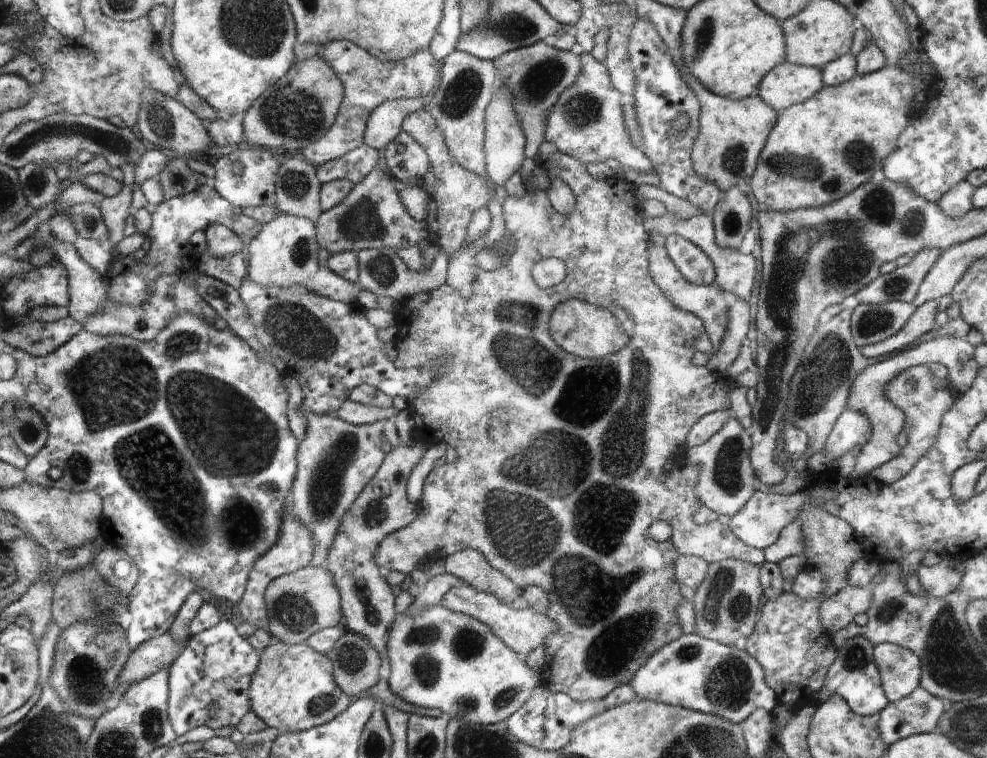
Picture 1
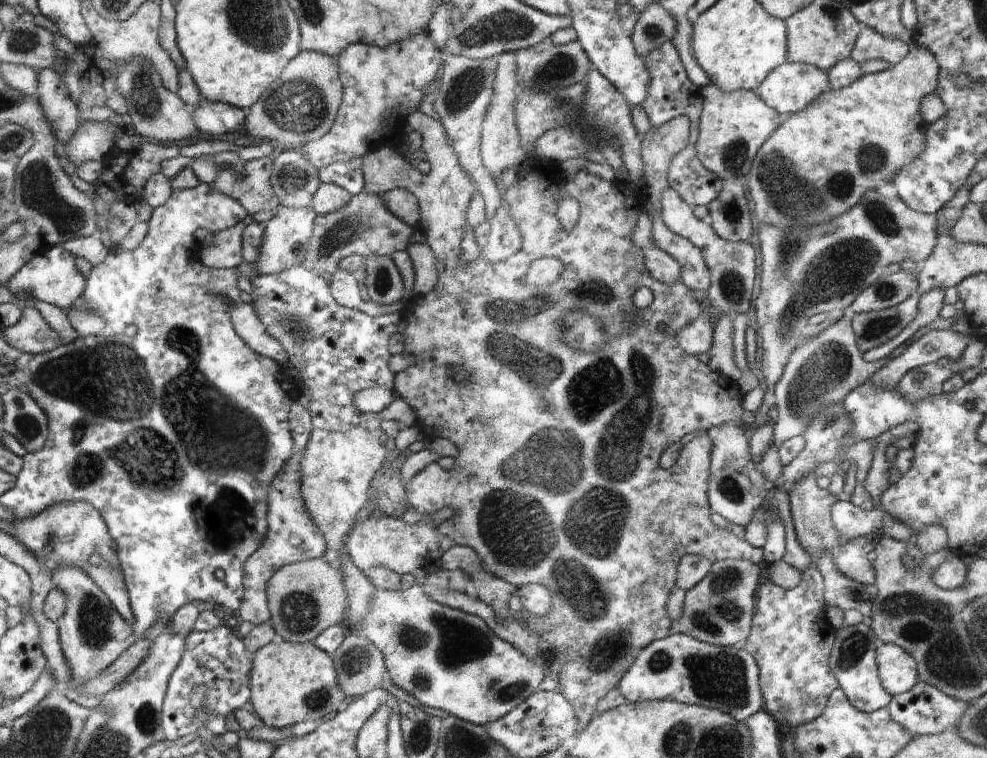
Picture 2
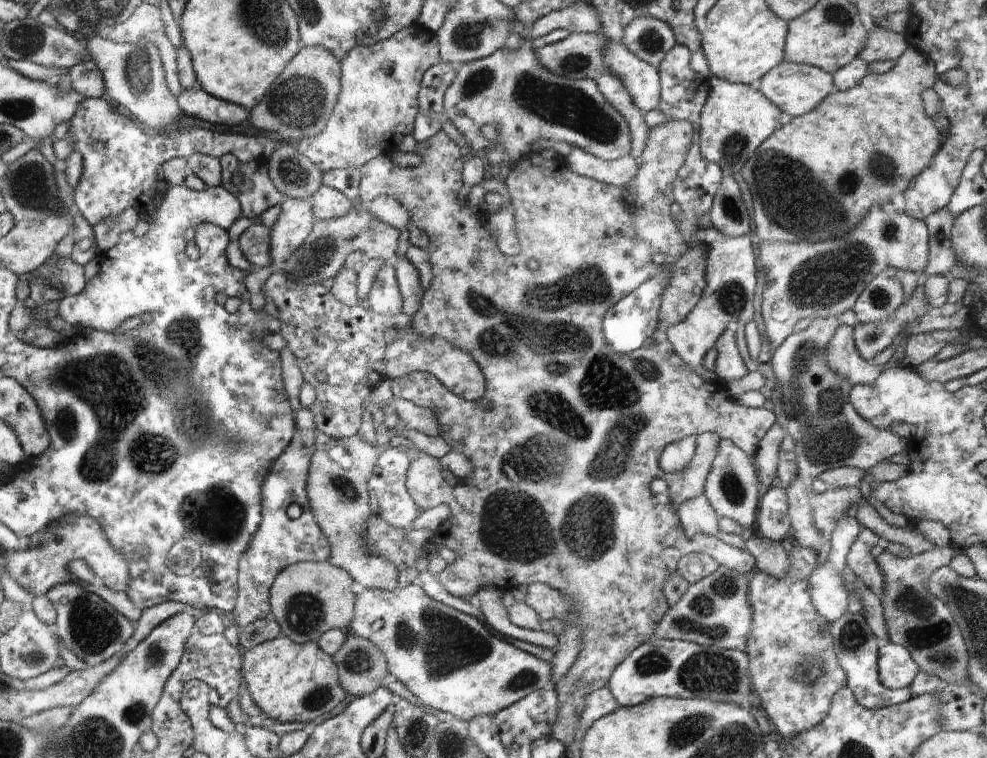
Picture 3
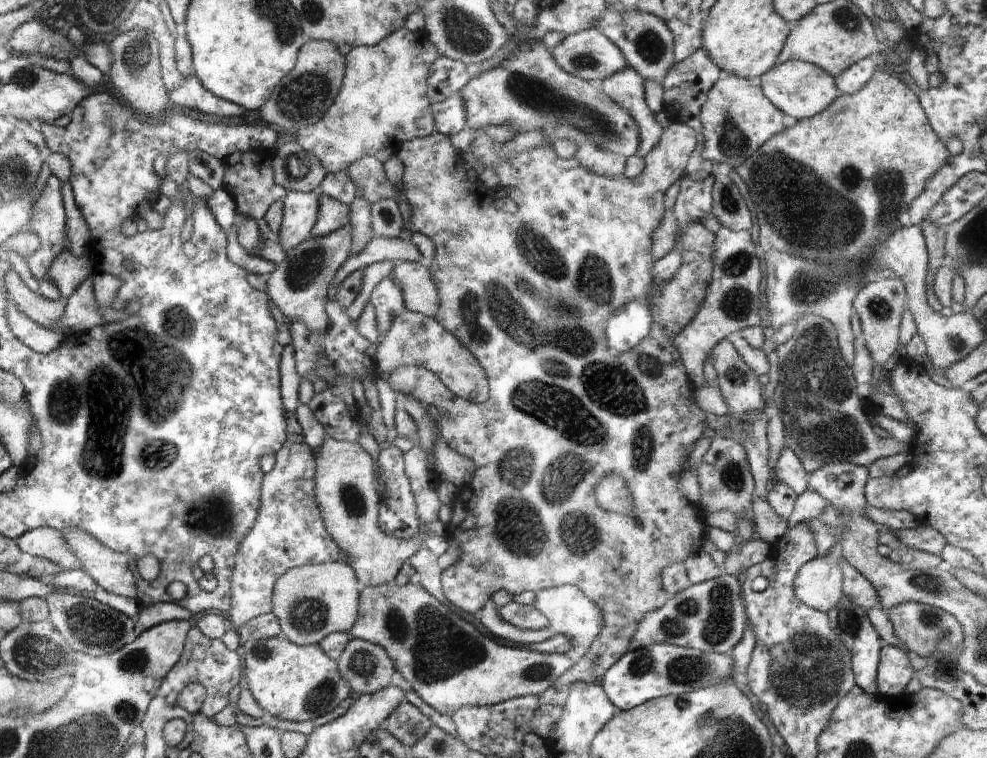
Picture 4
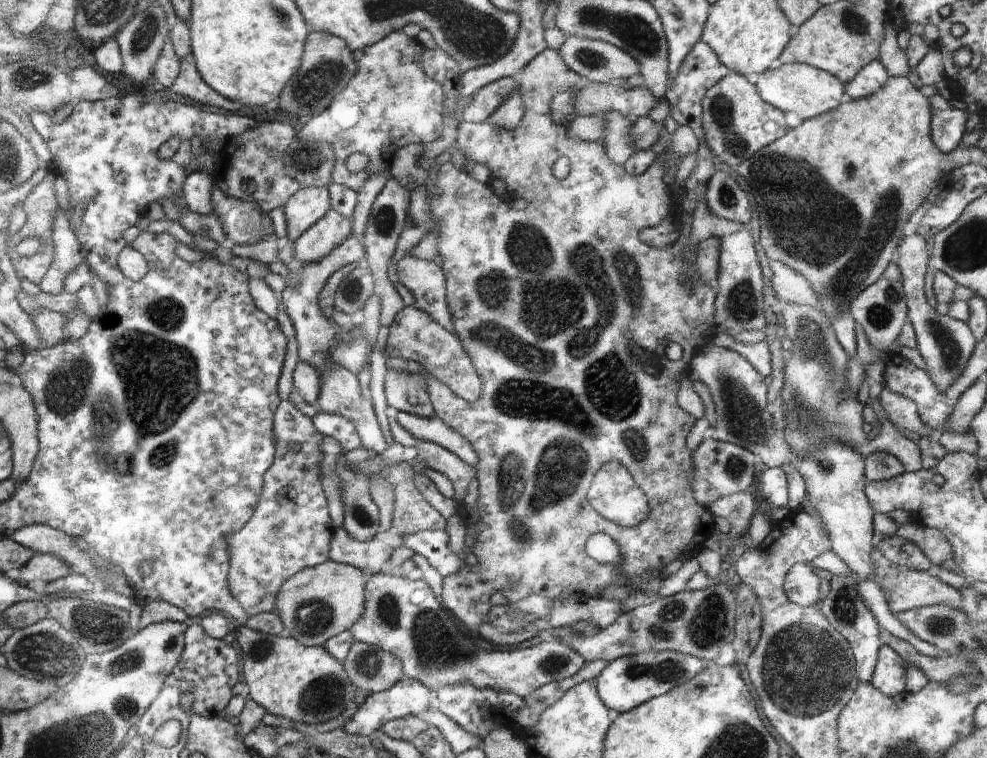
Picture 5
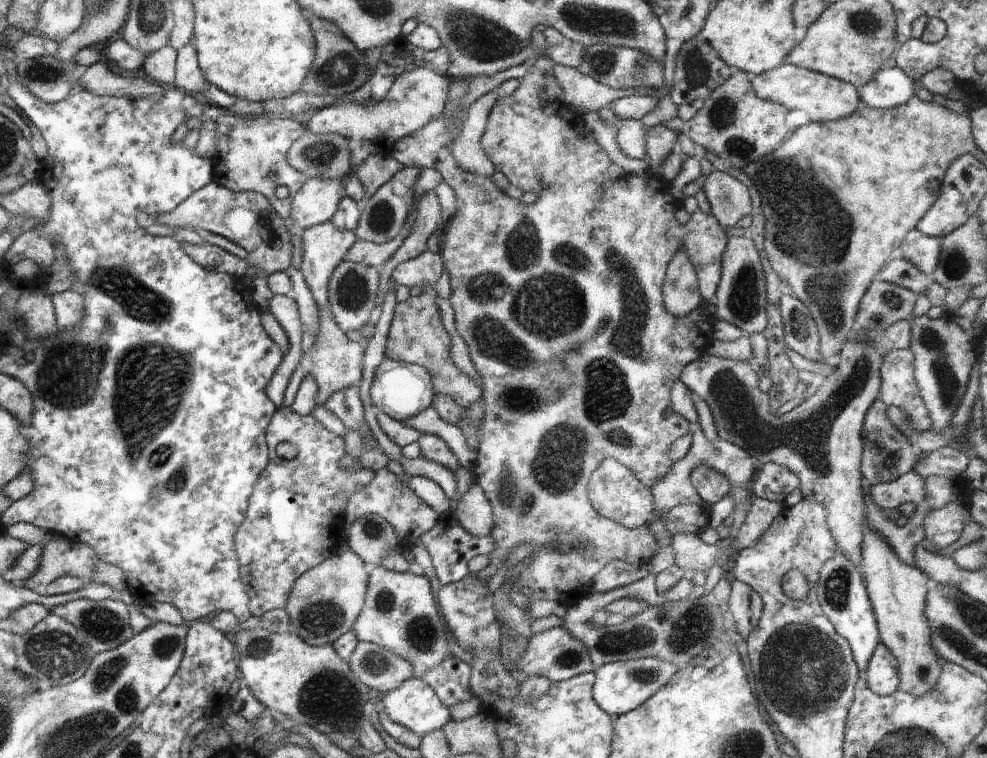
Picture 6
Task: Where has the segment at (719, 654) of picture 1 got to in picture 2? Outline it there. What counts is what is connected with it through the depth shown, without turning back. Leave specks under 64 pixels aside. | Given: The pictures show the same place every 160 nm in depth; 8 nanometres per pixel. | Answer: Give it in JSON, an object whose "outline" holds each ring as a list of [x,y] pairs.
{"outline":[[[675,632],[655,640],[635,659],[625,672],[618,689],[628,702],[674,701],[710,707],[746,721],[764,709],[765,695],[760,683],[757,659],[744,647],[714,646],[690,635]]]}

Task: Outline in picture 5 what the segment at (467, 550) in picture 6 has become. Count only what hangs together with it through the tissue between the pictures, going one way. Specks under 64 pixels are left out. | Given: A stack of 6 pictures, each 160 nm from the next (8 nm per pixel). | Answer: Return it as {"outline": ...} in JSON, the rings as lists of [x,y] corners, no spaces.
{"outline":[[[418,531],[401,537],[403,546],[422,555],[443,578],[464,565],[465,553],[450,552],[446,531]]]}

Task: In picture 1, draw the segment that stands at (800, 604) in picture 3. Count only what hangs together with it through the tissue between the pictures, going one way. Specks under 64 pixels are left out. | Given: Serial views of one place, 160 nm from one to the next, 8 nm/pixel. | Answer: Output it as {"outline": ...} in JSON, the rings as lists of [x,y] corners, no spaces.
{"outline":[[[783,592],[775,601],[766,601],[762,606],[762,616],[757,622],[756,630],[747,637],[744,650],[749,652],[764,668],[765,682],[778,694],[779,703],[788,705],[794,712],[806,705],[818,705],[817,696],[825,685],[829,666],[837,658],[837,648],[833,637],[821,625],[819,618],[821,602],[827,596],[822,593],[817,599],[802,599],[793,592]]]}

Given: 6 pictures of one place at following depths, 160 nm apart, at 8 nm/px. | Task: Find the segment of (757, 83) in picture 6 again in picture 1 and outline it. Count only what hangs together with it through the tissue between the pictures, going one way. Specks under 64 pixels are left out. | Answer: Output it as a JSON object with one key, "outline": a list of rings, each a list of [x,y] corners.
{"outline":[[[784,61],[765,75],[766,82],[761,82],[762,94],[759,97],[778,112],[808,101],[822,88],[820,68],[806,68],[806,65]]]}

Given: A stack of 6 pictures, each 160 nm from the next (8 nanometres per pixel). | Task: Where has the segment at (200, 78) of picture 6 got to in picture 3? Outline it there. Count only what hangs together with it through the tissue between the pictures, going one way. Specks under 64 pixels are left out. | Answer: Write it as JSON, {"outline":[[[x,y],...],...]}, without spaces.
{"outline":[[[200,86],[182,91],[178,97],[179,106],[190,120],[200,119],[212,124],[242,124],[249,118],[250,110],[237,104],[216,98]]]}

